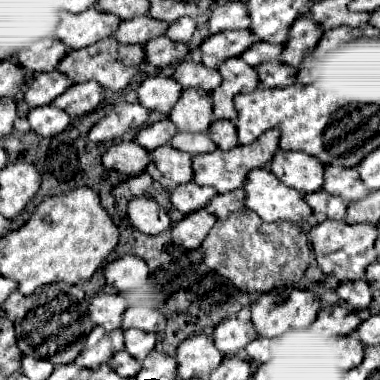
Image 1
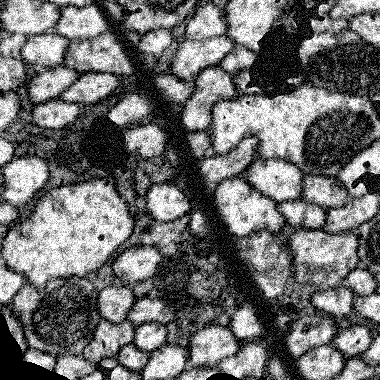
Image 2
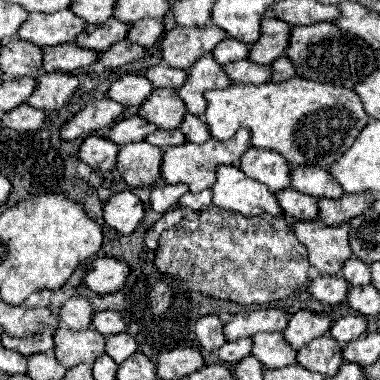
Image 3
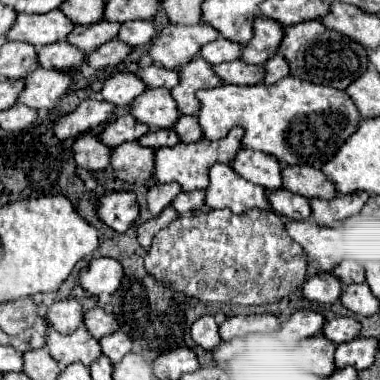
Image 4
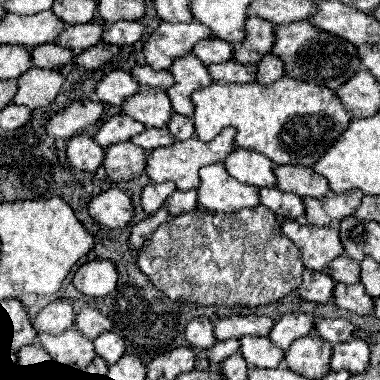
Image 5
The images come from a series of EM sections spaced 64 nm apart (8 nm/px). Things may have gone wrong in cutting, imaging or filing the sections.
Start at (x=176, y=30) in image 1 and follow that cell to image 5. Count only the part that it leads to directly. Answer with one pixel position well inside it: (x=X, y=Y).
(x=119, y=33)

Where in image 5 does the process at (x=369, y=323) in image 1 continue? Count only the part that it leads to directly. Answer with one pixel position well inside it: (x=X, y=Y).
(x=335, y=331)

